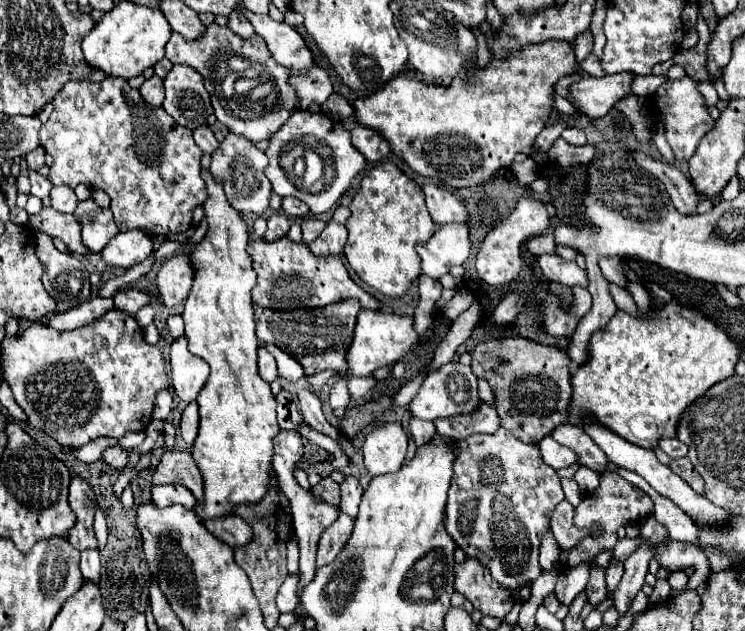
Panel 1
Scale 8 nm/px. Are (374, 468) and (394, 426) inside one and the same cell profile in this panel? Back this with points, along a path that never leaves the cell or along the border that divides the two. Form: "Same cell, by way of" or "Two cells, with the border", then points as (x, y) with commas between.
Same cell, by way of (387, 456)

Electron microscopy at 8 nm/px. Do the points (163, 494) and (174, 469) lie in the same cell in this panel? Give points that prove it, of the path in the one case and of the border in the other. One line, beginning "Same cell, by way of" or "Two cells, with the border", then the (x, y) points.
Two cells, with the border (153, 486), (171, 483), (184, 485), (193, 493), (198, 502)

